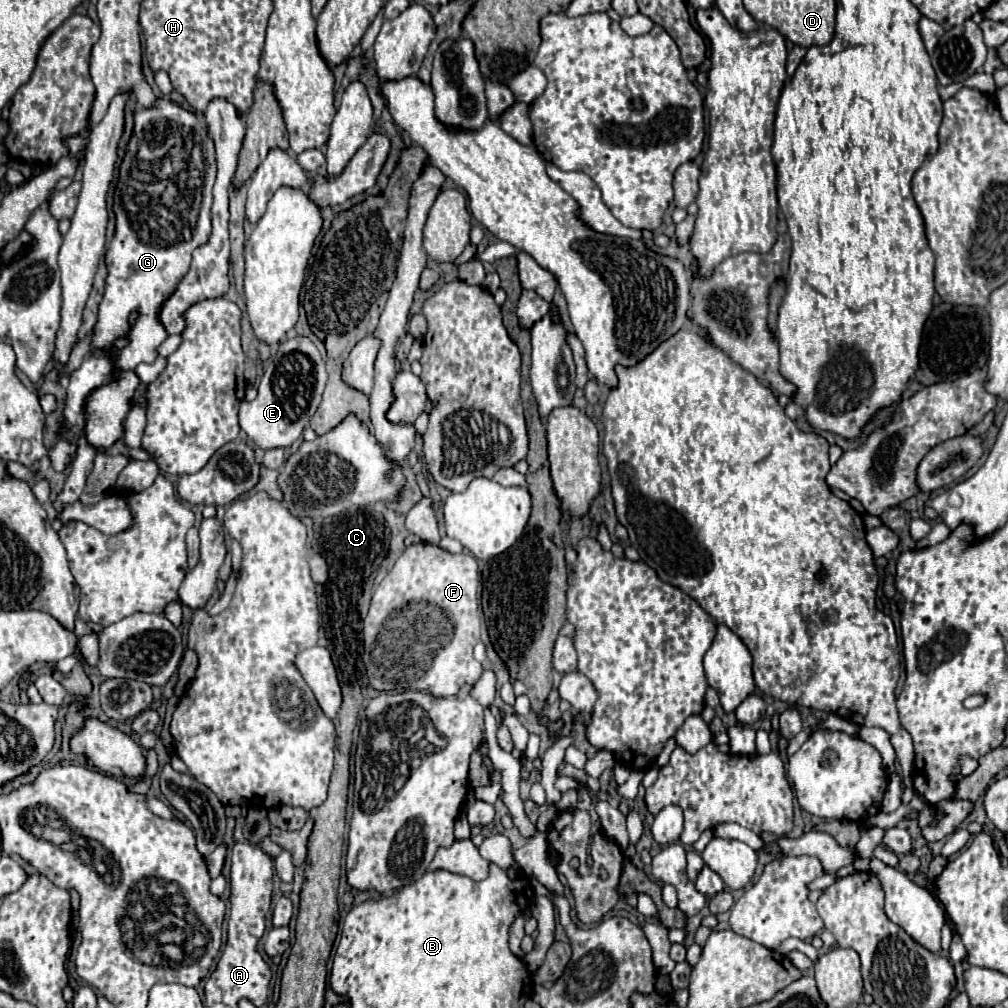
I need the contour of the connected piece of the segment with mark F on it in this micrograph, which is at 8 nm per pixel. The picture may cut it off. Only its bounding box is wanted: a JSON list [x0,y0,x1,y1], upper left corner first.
[364,542,482,696]

